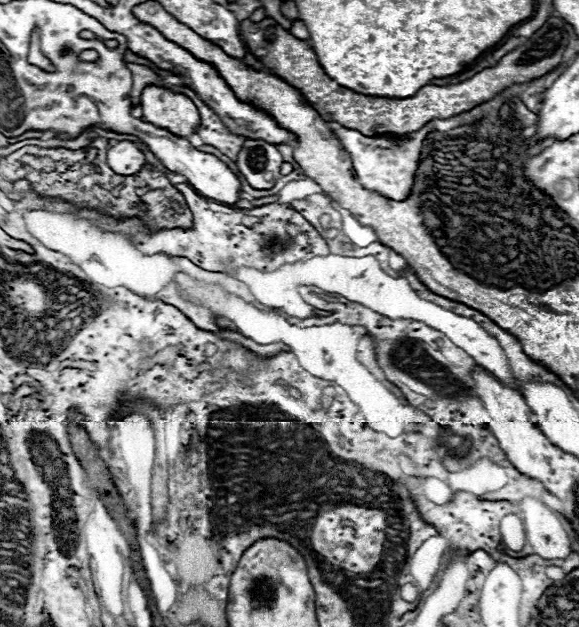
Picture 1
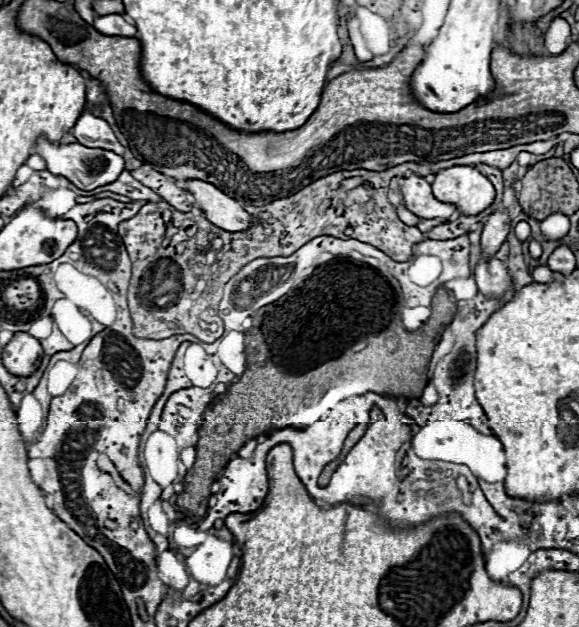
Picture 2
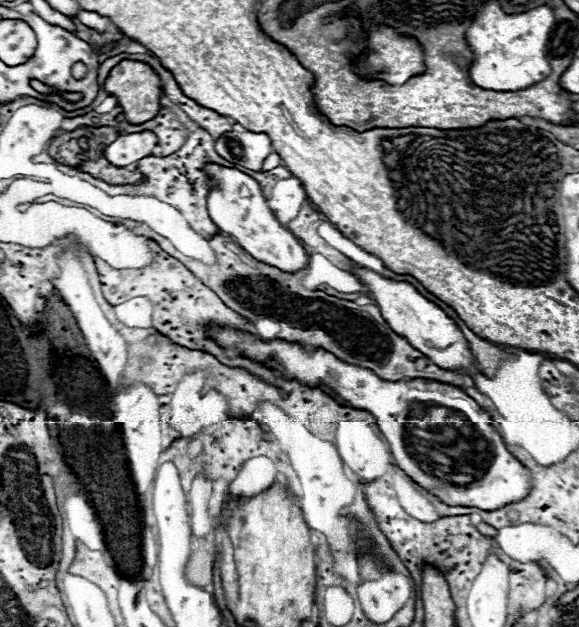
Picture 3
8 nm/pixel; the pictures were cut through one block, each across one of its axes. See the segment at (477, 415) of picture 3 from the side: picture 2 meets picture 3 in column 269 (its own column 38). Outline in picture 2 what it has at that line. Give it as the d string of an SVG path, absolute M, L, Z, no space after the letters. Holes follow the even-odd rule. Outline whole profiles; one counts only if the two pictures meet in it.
M16 332L2 352L4 366L18 376L30 376L40 366L38 364L40 358L42 358L42 346L28 332Z

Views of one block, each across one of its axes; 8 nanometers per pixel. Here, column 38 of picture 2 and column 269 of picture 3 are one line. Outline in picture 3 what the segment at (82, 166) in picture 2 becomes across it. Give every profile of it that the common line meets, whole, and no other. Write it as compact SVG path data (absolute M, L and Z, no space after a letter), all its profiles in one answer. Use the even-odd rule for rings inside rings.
M238 128L216 140L216 152L232 164L260 172L266 156L272 152L272 144L268 134Z

